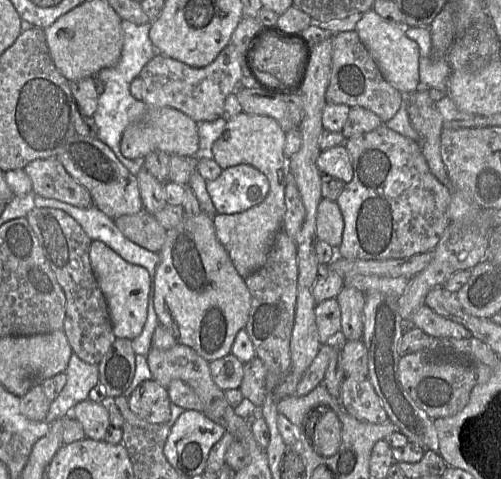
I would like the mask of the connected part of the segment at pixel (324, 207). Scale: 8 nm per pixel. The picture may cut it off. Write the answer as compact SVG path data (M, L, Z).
M321 199L316 214L316 236L335 250L342 242L344 220L336 200Z

